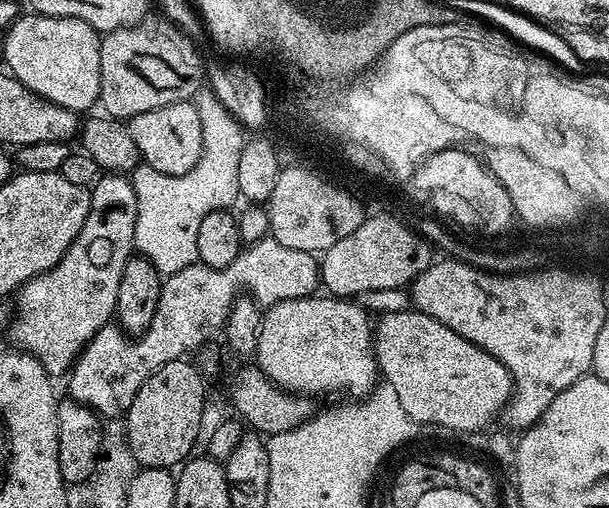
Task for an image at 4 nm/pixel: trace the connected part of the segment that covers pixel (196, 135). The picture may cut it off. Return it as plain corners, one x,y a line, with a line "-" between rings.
191,100
173,102
169,106
161,106
157,110
145,110
145,114
137,114
126,121
128,134
137,146
142,163
153,170
161,170
161,174
189,174
193,166
197,166
197,158
203,153
203,123
201,114
197,114

